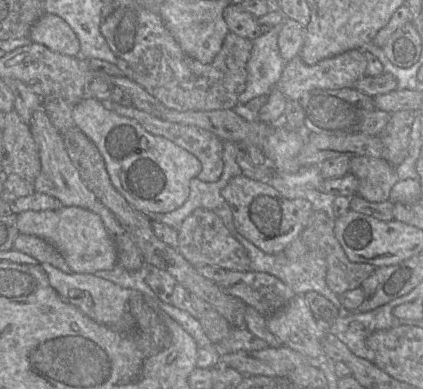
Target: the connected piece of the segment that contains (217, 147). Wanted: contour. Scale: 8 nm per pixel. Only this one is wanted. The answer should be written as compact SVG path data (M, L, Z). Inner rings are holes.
M108 103L108 105L116 114L137 121L149 133L168 139L197 157L202 165L202 169L197 176L199 180L203 182L216 182L219 180L224 168L223 140L216 134L197 126L164 121L134 106L122 106L118 103Z

